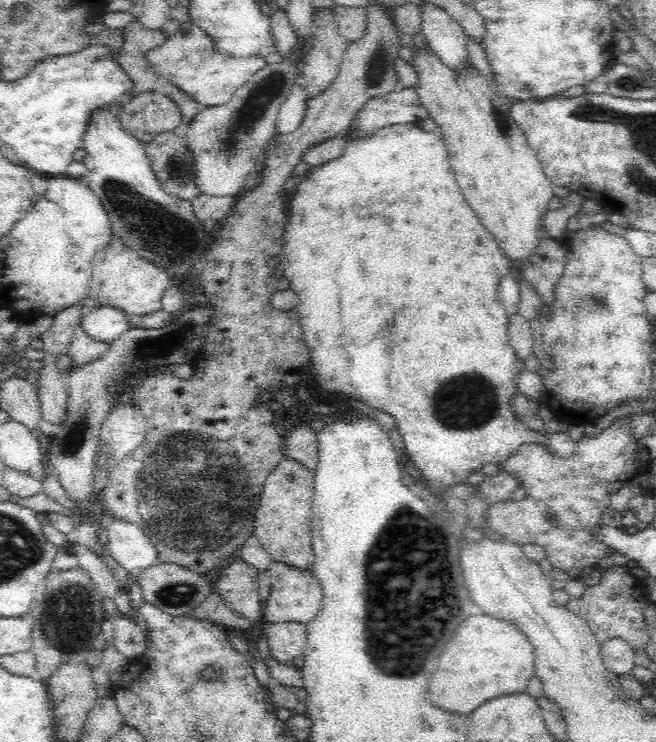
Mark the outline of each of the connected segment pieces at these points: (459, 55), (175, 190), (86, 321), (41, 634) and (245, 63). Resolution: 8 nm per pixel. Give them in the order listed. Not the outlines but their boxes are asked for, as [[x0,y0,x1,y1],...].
[[419,2,470,71],[144,131,200,200],[80,306,133,343],[27,569,107,681],[146,22,267,107]]

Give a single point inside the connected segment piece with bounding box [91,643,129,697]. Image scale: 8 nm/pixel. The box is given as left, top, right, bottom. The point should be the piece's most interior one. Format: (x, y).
(112, 663)

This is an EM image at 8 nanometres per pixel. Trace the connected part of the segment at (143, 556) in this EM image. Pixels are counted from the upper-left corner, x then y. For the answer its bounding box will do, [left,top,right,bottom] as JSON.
[107,519,159,573]

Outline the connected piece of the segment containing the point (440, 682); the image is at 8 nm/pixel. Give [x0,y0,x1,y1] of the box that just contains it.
[430,616,535,717]

